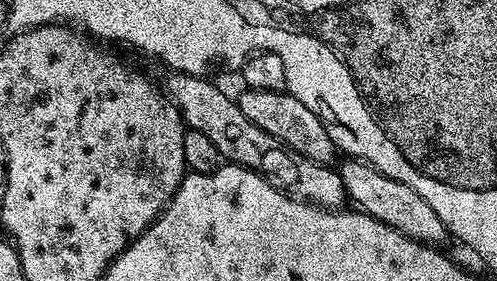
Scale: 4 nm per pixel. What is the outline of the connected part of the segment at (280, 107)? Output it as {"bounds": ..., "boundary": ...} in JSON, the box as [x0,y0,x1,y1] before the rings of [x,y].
{"bounds":[236,88,334,165],"boundary":[[[249,88],[241,92],[236,98],[238,107],[252,124],[263,128],[267,137],[302,156],[307,156],[313,162],[329,165],[334,160],[334,142],[330,138],[329,127],[319,120],[318,114],[296,99],[294,94],[287,91],[260,92]]]}

